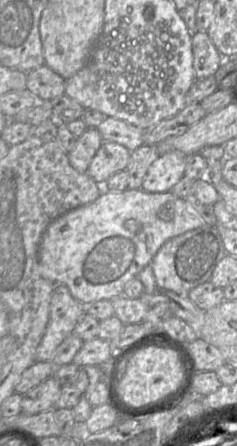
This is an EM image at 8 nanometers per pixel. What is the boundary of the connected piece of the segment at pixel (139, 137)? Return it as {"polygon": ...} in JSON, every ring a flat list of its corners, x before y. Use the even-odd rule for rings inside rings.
{"polygon":[[106,117,97,129,103,141,118,143,130,152,143,145,143,130,126,121]]}

